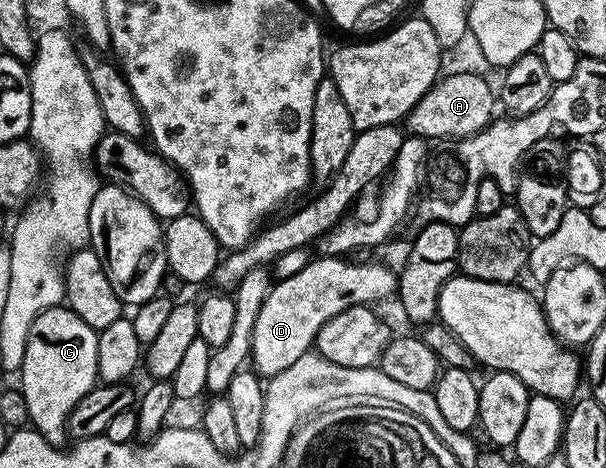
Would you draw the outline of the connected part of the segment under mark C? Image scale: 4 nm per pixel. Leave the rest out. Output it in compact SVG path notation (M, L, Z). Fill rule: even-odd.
M57 307L42 311L38 319L34 319L34 327L30 327L30 335L26 339L26 355L18 374L19 392L24 395L28 408L28 420L50 444L63 446L66 441L68 416L70 411L98 383L98 333L91 329L73 309Z

